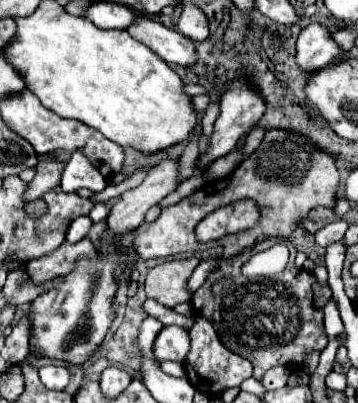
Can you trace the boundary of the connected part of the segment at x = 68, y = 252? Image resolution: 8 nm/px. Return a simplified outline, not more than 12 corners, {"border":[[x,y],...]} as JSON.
{"border":[[88,237],[64,241],[50,255],[32,259],[35,285],[66,275],[76,257],[96,255]]}

